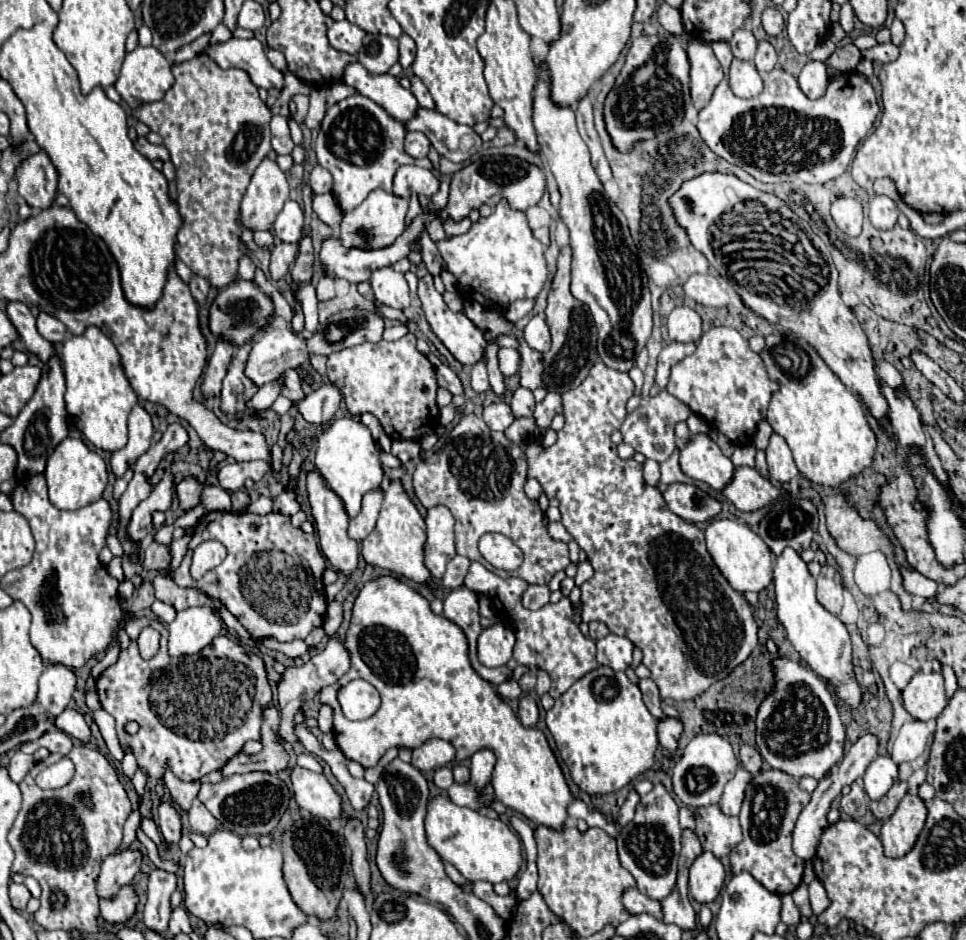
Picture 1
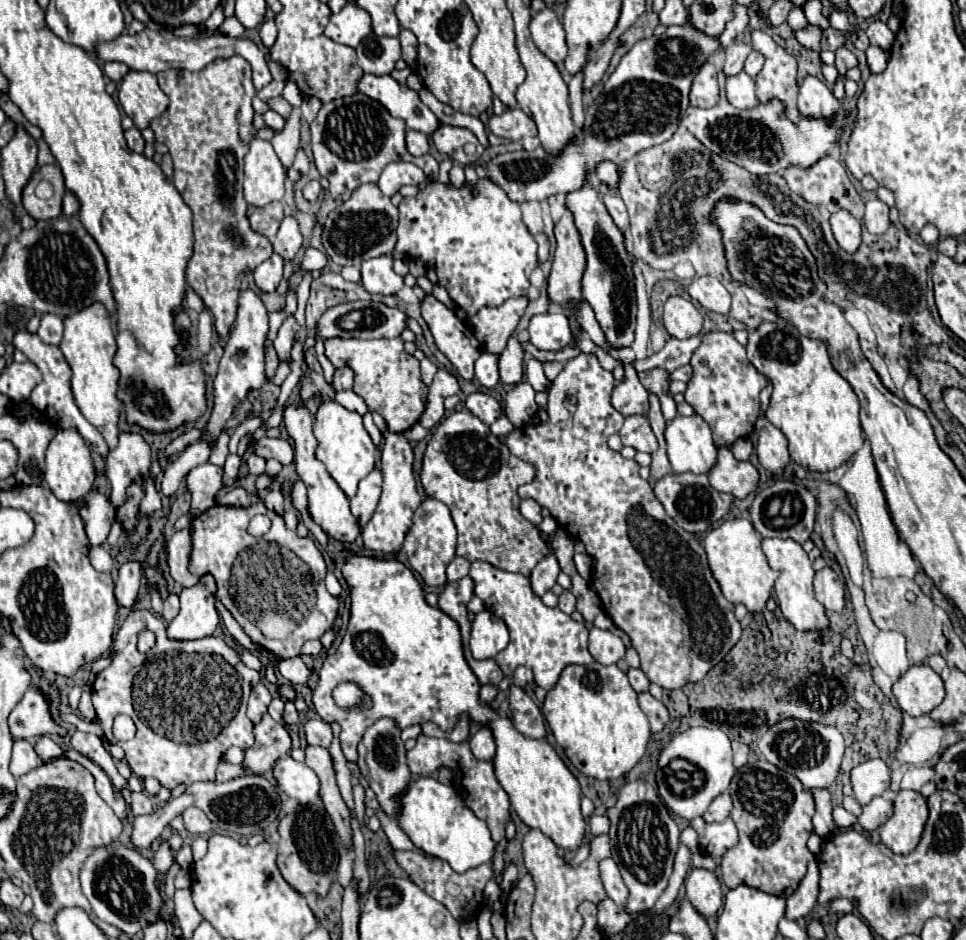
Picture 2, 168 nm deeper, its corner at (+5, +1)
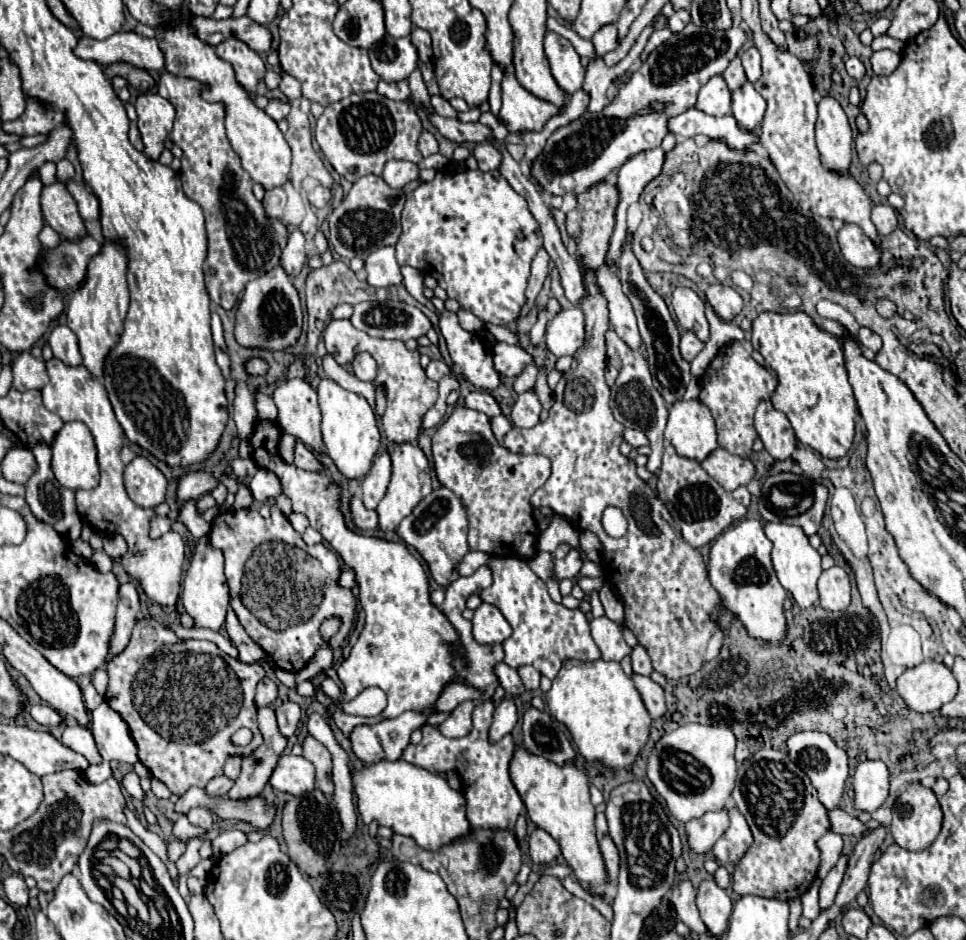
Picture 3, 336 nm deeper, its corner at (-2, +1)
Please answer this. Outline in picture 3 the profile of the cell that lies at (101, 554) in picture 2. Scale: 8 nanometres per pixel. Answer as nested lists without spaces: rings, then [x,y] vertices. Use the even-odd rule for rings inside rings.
[[[96,551],[90,561],[92,561],[92,565],[94,565],[98,571],[102,571],[102,573],[108,573],[108,571],[112,569],[112,559],[110,559],[104,551]]]

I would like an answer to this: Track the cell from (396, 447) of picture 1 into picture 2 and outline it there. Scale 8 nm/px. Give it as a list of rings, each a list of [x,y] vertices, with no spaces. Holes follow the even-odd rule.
[[[383,431],[383,461],[381,461],[381,473],[383,473],[383,493],[381,501],[367,523],[367,527],[361,531],[363,547],[377,553],[399,553],[403,549],[403,541],[407,533],[411,531],[413,513],[421,505],[421,497],[415,487],[413,477],[413,447],[407,441],[403,433],[391,433]]]

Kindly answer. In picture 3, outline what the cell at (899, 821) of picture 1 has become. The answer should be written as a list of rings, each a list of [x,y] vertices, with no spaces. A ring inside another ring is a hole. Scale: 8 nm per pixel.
[[[922,783],[908,785],[908,789],[894,803],[892,825],[890,825],[890,833],[892,833],[894,841],[902,849],[924,851],[926,847],[930,847],[934,843],[934,839],[940,833],[940,827],[942,827],[942,809],[940,809],[940,803],[938,803],[934,791],[924,787]]]

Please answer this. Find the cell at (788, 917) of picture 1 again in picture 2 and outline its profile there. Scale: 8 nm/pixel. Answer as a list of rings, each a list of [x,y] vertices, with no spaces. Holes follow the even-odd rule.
[[[813,858],[808,862],[807,872],[801,879],[797,891],[787,899],[785,917],[791,921],[805,919],[817,905],[817,895],[819,895],[819,868],[817,860]]]

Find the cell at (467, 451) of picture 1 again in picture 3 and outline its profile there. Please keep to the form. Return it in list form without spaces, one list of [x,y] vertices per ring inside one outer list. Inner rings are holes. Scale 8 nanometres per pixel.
[[[456,405],[452,415],[436,429],[432,437],[432,455],[434,455],[434,471],[438,481],[452,489],[468,509],[470,531],[468,543],[472,551],[484,551],[492,557],[514,555],[520,559],[532,559],[536,555],[536,533],[540,533],[534,509],[530,505],[530,497],[544,481],[550,477],[550,461],[540,455],[514,455],[504,449],[490,429],[490,419],[474,409]]]

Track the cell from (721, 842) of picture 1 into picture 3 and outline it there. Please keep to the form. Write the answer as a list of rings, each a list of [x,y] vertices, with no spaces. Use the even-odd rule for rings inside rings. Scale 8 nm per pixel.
[[[736,807],[728,809],[728,817],[730,817],[730,827],[716,841],[716,845],[712,847],[712,853],[718,863],[736,865],[744,857],[746,849],[752,845],[754,839],[752,839],[752,831],[750,831],[744,815]]]

